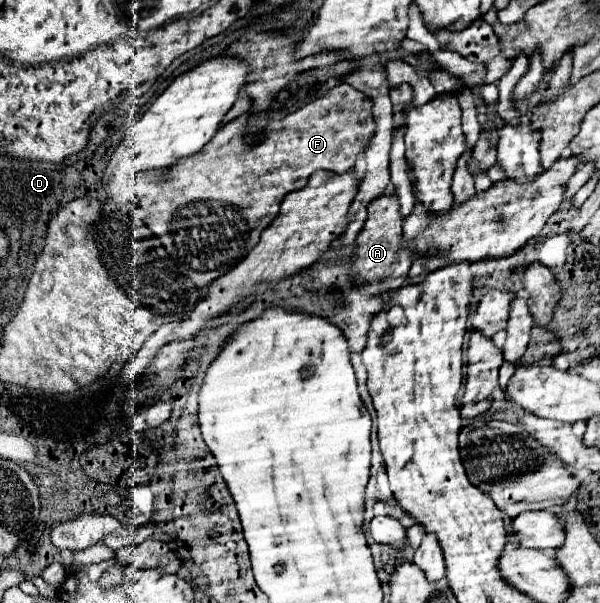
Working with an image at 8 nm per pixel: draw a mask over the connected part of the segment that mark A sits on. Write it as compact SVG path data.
M381 194L367 206L367 222L359 232L357 244L357 264L353 266L353 274L357 282L377 284L379 280L399 278L399 284L405 282L409 268L415 260L415 240L405 240L403 236L403 214L399 206L397 194Z

